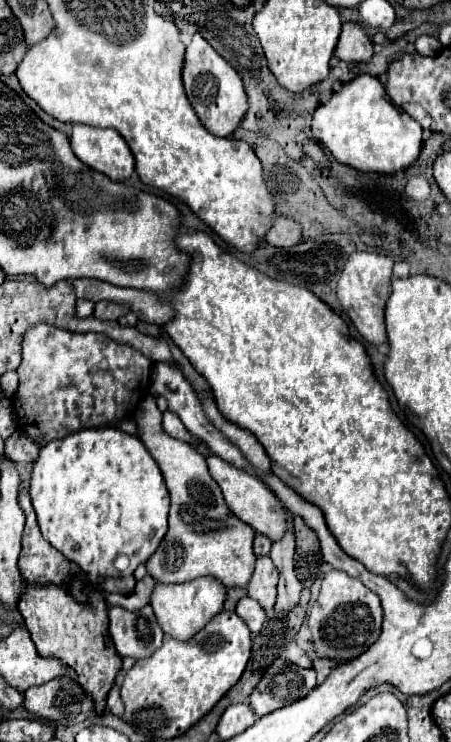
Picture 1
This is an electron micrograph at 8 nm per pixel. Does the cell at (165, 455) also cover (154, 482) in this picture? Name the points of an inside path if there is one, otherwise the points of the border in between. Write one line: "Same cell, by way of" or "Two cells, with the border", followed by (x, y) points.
Two cells, with the border (137, 436), (146, 446), (148, 453), (156, 460), (171, 497), (168, 532), (164, 539), (162, 539), (158, 549), (156, 549), (156, 552), (146, 562)

